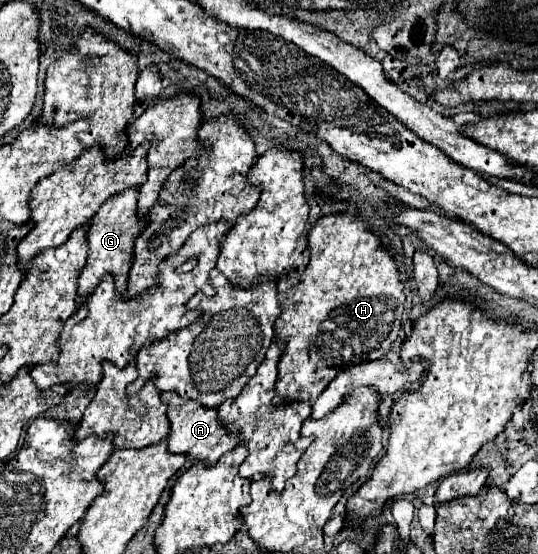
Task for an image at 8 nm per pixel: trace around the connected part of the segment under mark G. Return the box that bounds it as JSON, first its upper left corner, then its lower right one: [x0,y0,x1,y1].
[77,187,149,301]

